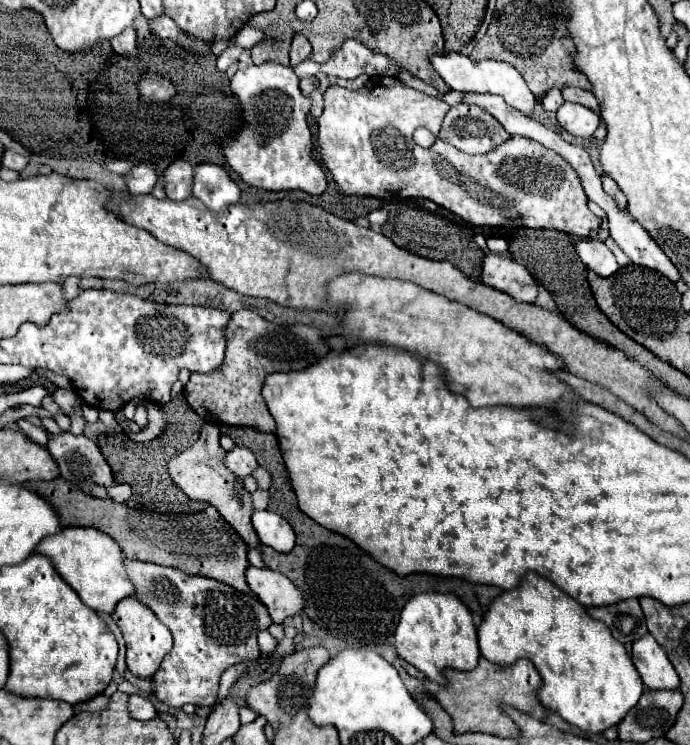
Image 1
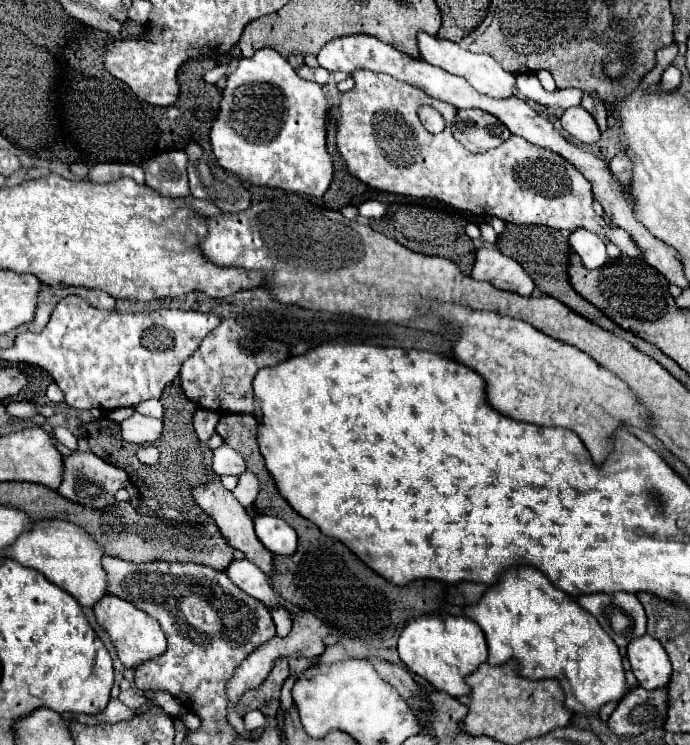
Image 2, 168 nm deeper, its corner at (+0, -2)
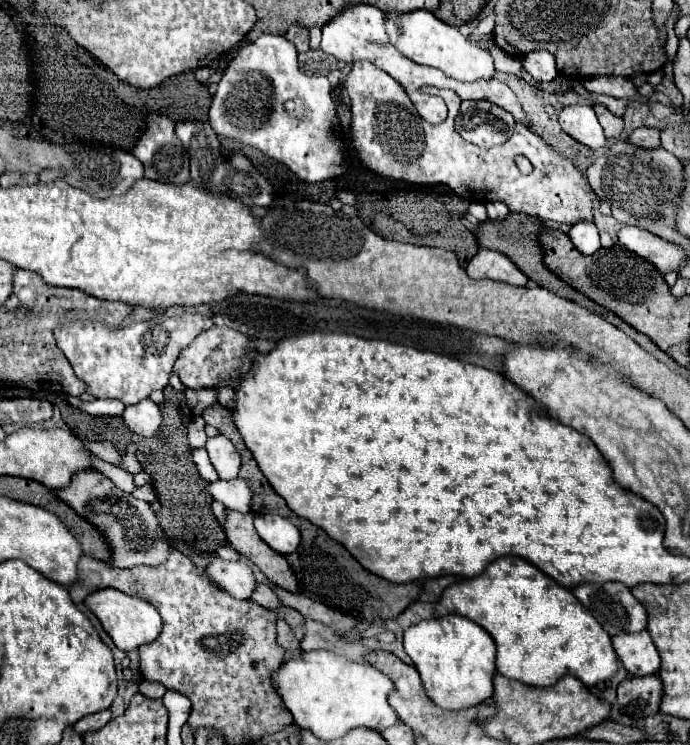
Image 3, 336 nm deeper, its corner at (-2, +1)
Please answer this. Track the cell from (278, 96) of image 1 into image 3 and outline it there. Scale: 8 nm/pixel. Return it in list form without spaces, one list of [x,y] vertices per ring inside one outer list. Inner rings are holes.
[[[262,34],[256,42],[244,44],[218,82],[210,126],[226,142],[224,154],[252,146],[284,164],[302,182],[316,184],[346,172],[344,142],[330,80],[302,74],[296,56],[294,44],[284,36]]]

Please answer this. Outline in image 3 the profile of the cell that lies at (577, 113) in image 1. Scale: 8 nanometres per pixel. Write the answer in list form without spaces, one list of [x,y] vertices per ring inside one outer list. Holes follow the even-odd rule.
[[[566,106],[560,112],[560,126],[566,130],[572,138],[578,142],[590,146],[590,148],[600,148],[606,144],[604,130],[592,110],[592,106]]]

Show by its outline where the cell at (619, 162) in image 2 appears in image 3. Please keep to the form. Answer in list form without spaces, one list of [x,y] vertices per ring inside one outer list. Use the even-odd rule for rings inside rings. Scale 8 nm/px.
[[[638,128],[630,134],[628,142],[632,146],[644,148],[644,150],[654,150],[654,148],[660,146],[660,130],[656,130],[656,128]]]

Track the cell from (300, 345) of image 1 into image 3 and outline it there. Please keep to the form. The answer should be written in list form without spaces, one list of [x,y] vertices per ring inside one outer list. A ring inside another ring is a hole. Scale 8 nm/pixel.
[[[212,326],[180,352],[174,364],[174,372],[180,376],[186,388],[218,388],[218,386],[228,384],[234,390],[238,390],[244,374],[248,374],[254,362],[256,348],[250,346],[252,340],[254,340],[252,336],[246,336],[234,328]]]

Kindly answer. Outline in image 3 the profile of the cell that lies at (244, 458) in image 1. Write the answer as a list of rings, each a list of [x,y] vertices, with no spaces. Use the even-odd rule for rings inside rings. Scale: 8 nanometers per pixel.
[[[218,434],[216,438],[208,438],[206,452],[208,452],[210,462],[216,468],[220,480],[230,480],[230,478],[238,476],[240,452],[228,438],[224,438],[222,434]]]

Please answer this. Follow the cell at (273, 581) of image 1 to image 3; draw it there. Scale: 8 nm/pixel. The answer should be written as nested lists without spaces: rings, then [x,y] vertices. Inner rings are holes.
[[[216,556],[208,564],[206,572],[216,586],[230,592],[234,598],[250,598],[258,584],[252,568],[242,560],[232,562],[232,560],[222,560]]]

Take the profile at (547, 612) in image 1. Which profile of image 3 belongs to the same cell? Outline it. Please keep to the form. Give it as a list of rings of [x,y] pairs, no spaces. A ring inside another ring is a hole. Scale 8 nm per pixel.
[[[504,556],[488,564],[488,568],[466,582],[450,586],[442,600],[436,606],[436,616],[458,614],[470,618],[480,624],[496,642],[496,670],[512,680],[530,684],[530,686],[546,687],[555,684],[562,676],[570,674],[582,680],[584,686],[592,688],[600,682],[608,682],[618,672],[618,656],[612,648],[610,634],[598,624],[598,620],[574,598],[568,588],[562,588],[550,576],[542,574],[534,564],[518,558]]]

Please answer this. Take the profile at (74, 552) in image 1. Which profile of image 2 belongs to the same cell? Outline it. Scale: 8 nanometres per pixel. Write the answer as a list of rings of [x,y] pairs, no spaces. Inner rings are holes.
[[[42,519],[32,521],[32,527],[18,537],[12,547],[4,549],[6,559],[16,559],[24,567],[32,567],[40,571],[48,581],[68,591],[80,605],[92,607],[106,595],[106,573],[100,565],[102,549],[80,529],[78,525],[70,525],[62,519]]]

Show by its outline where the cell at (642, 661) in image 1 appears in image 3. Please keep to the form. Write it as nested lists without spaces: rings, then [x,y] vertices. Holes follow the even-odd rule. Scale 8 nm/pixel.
[[[648,632],[614,636],[612,644],[632,676],[650,676],[660,670],[660,656]]]

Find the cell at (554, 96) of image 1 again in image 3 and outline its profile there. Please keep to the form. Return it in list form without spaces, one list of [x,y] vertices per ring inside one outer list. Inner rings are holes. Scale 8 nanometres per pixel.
[[[530,52],[530,54],[524,54],[520,58],[524,70],[536,80],[536,82],[550,82],[558,76],[558,70],[556,70],[556,62],[554,62],[554,56],[550,52]]]

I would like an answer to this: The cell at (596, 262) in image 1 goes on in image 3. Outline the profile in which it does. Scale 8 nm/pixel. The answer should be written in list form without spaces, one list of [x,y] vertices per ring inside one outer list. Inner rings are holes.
[[[580,220],[578,224],[572,226],[572,230],[568,232],[572,244],[582,252],[582,254],[594,254],[600,250],[600,238],[598,238],[598,230],[594,226],[594,222],[584,222]]]

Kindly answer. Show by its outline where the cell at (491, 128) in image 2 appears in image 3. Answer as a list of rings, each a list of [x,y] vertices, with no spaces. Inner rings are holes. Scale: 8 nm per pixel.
[[[466,100],[456,116],[456,132],[470,144],[492,148],[504,144],[514,132],[514,118],[484,100]]]

